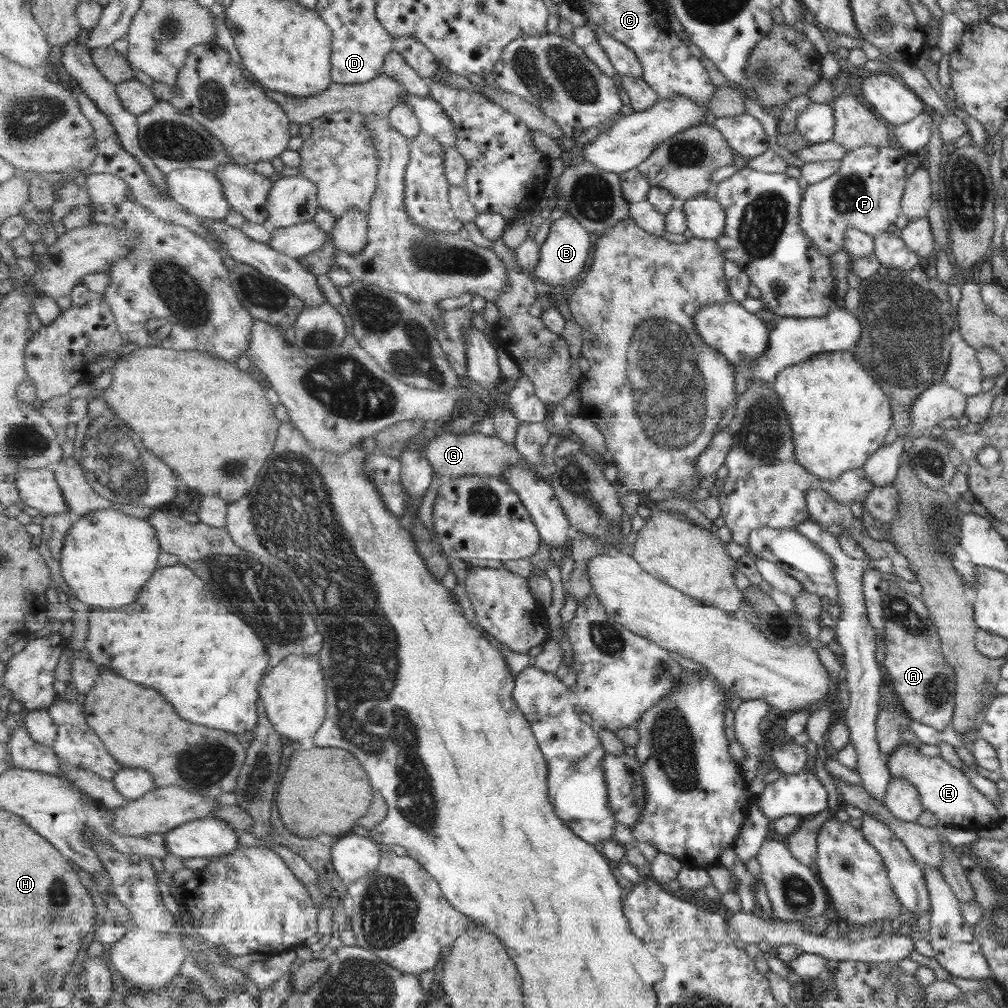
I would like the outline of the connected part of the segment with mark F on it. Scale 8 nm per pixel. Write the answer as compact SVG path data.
M864 145L847 151L839 161L839 168L835 174L816 184L809 184L802 191L799 203L799 230L819 250L819 255L830 256L842 250L843 230L852 226L861 233L873 238L887 230L889 224L894 224L900 213L900 198L904 191L906 155L898 148L877 148Z

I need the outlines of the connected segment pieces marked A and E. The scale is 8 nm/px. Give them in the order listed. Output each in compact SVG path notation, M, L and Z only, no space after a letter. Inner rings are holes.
M887 586L887 593L879 597L881 600L881 616L883 618L883 641L885 644L885 658L881 664L888 686L895 694L895 698L902 701L903 710L913 721L926 725L935 731L943 731L952 718L954 707L954 672L943 659L939 637L926 612L921 600L901 589Z
M899 740L898 745L886 756L885 764L890 777L902 778L915 787L923 810L934 814L940 824L974 830L1000 825L1001 814L995 806L971 785L961 770L951 767L940 756L921 755L913 745Z

